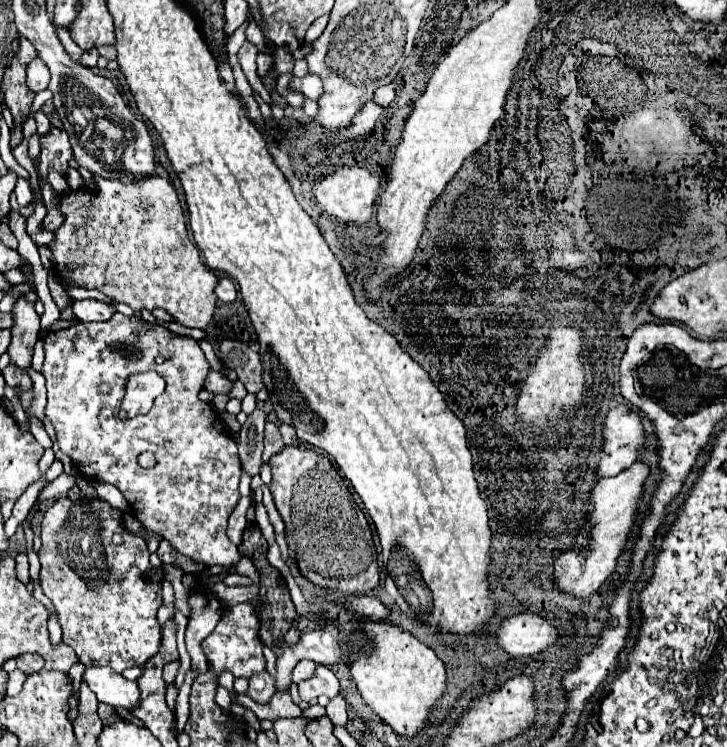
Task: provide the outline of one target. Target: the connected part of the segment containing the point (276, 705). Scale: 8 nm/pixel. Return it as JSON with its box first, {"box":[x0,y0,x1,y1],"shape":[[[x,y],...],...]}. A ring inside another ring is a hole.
{"box":[235,690,303,720],"shape":[[[289,690],[283,693],[275,693],[270,702],[260,705],[246,695],[237,695],[235,701],[243,707],[253,711],[260,720],[275,720],[277,718],[301,717],[303,710],[293,703]]]}

